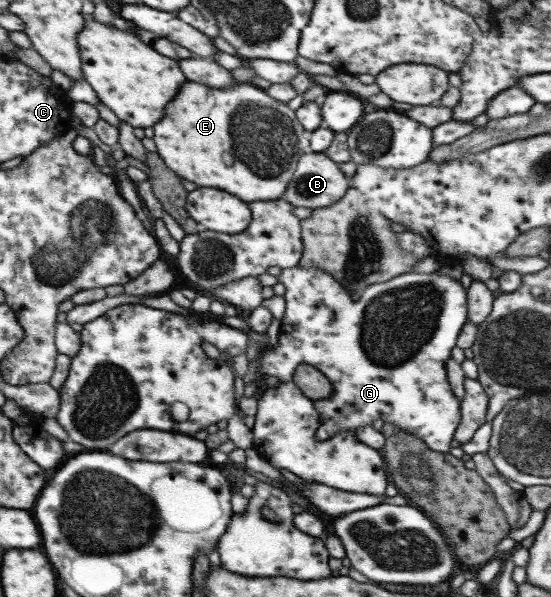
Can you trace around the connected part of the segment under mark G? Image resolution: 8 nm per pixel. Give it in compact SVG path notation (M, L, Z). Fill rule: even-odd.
M299 266L285 268L276 278L277 282L283 284L286 290L282 296L285 302L284 313L280 318L277 347L263 347L261 359L259 359L259 363L256 366L258 369L257 374L260 373L263 378L274 376L281 381L291 380L292 372L299 363L307 363L313 366L313 368L316 368L321 374L324 374L332 386L331 396L329 398L323 398L323 400L313 401L313 406L315 406L320 420L319 430L325 432L325 438L331 438L334 434L338 433L338 430L354 431L360 426L365 426L366 424L371 425L373 420L379 418L383 422L394 424L403 432L414 435L420 441L423 441L431 450L447 453L449 444L454 439L454 430L460 421L460 401L453 396L453 391L446 377L444 364L445 360L450 357L451 349L453 346L456 346L456 340L461 327L467 321L466 291L461 287L461 283L451 279L448 275L438 274L437 271L428 274L411 271L400 274L385 282L366 286L359 292L360 296L357 300L351 300L349 297L351 292L343 288L332 276L319 269L303 269Z

